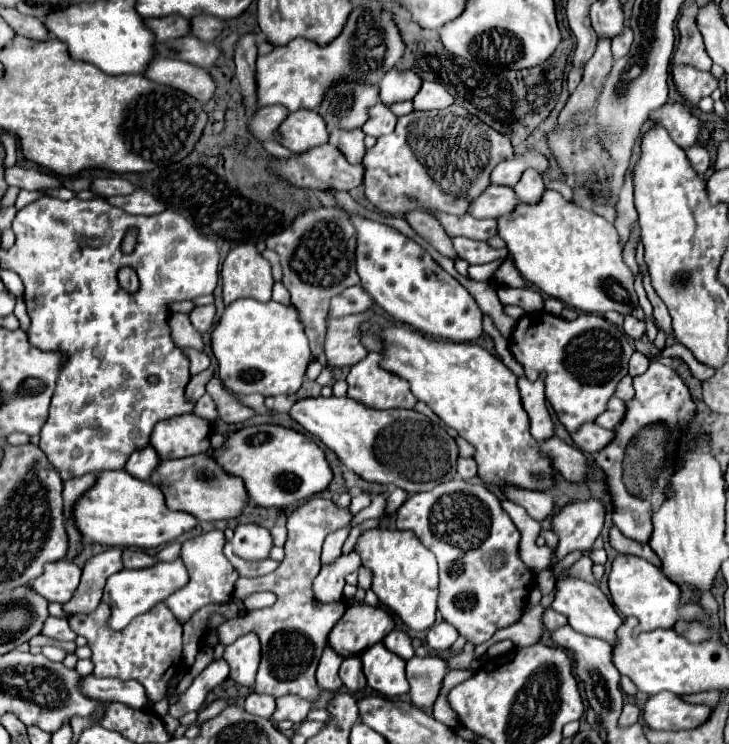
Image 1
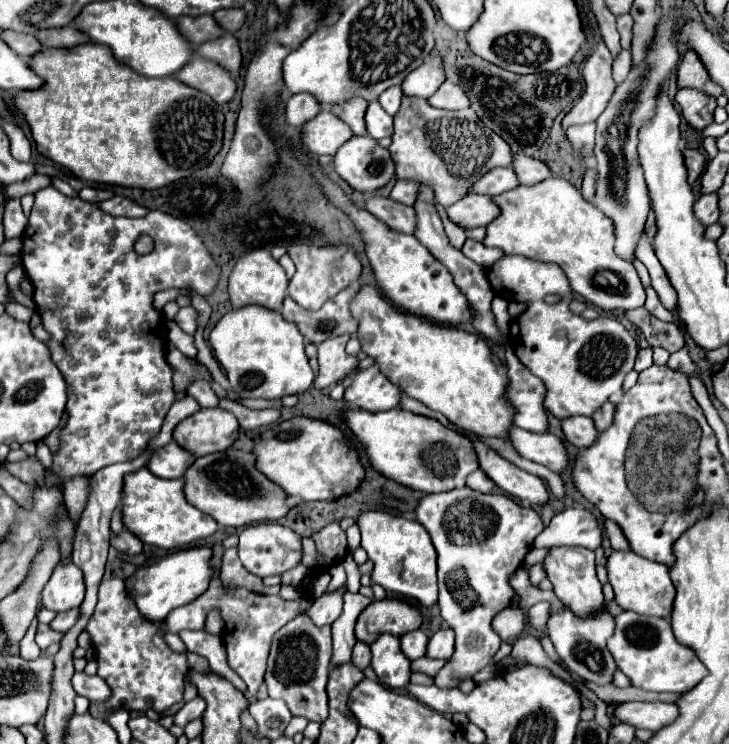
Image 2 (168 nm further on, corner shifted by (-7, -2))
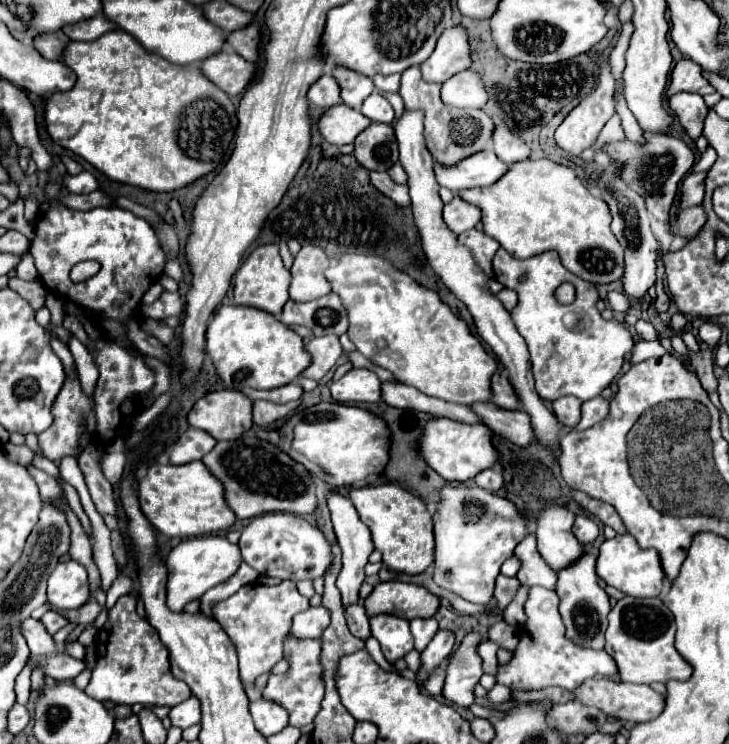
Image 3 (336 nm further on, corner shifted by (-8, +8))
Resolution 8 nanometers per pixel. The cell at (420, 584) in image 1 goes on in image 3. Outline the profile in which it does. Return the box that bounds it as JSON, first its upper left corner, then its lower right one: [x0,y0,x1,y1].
[350,482,434,574]

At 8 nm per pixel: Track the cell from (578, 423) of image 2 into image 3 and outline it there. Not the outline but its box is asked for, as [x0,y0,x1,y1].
[552,396,582,428]

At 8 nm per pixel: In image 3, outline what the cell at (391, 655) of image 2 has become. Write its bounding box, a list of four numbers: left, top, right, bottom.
[370,614,414,662]

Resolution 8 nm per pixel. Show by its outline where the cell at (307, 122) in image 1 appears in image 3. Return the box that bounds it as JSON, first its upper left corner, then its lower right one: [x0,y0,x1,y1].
[318,104,370,146]

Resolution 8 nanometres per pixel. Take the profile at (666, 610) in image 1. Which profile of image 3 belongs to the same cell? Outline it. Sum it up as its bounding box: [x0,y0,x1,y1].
[596,534,664,598]

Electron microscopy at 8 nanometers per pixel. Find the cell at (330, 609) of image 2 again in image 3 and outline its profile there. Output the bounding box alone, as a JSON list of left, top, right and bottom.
[290,608,330,640]

